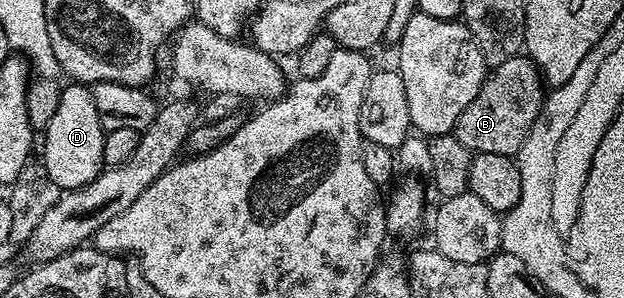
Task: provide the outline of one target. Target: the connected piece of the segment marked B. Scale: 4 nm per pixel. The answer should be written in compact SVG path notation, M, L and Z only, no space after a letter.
M520 55L505 59L505 63L494 66L484 76L477 99L461 111L453 135L465 143L472 154L488 153L514 158L521 143L525 143L525 135L529 135L529 127L533 127L533 119L537 119L541 111L544 96L545 82L530 57Z

